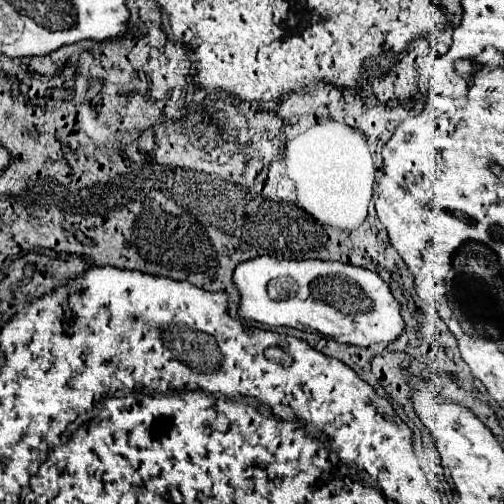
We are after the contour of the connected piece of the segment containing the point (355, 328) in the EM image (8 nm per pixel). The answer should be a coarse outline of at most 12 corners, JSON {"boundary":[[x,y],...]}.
{"boundary":[[340,261],[236,265],[238,315],[388,345],[400,303]]}

